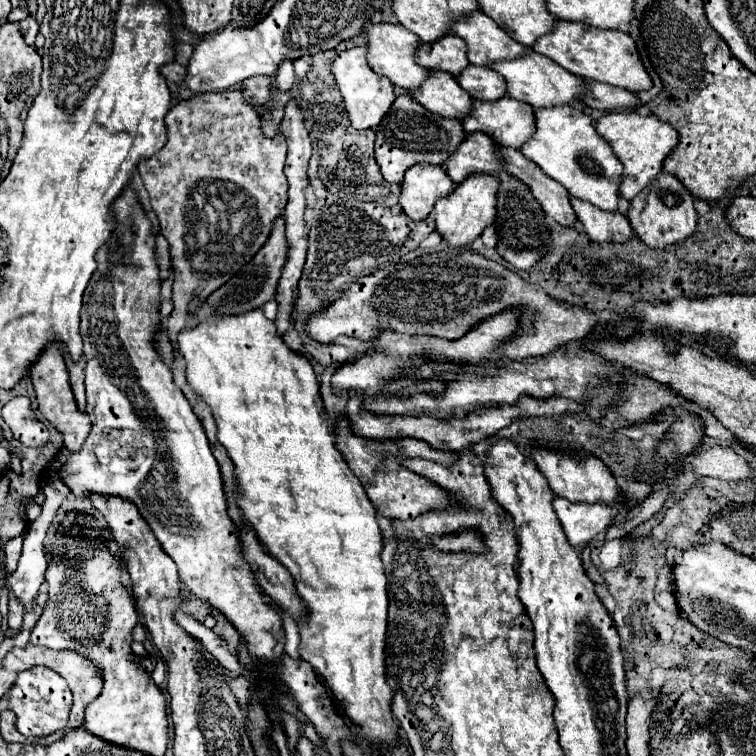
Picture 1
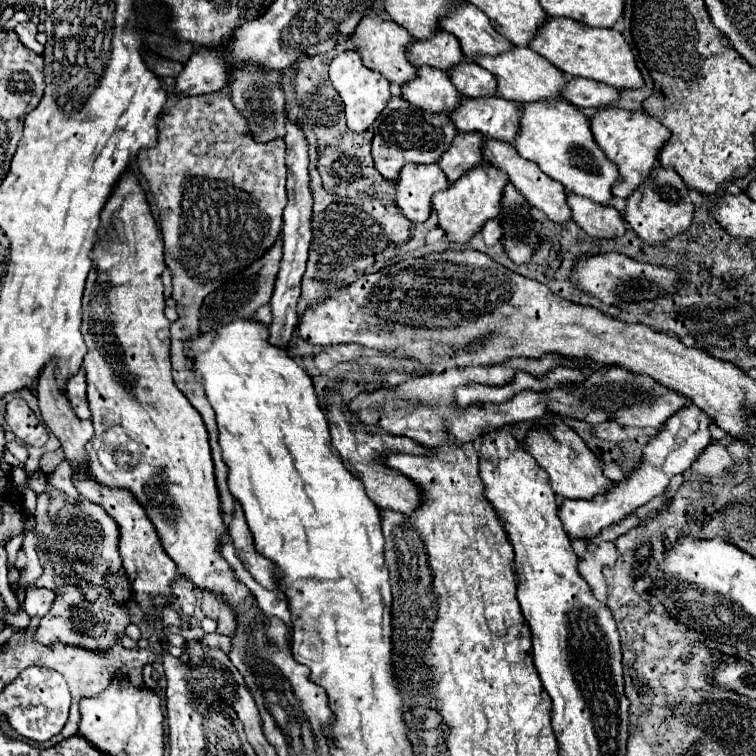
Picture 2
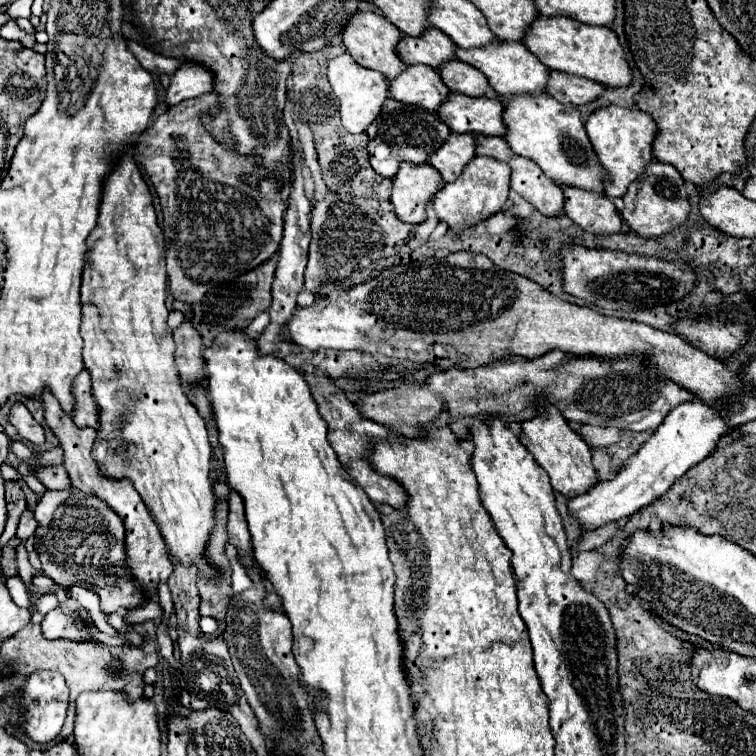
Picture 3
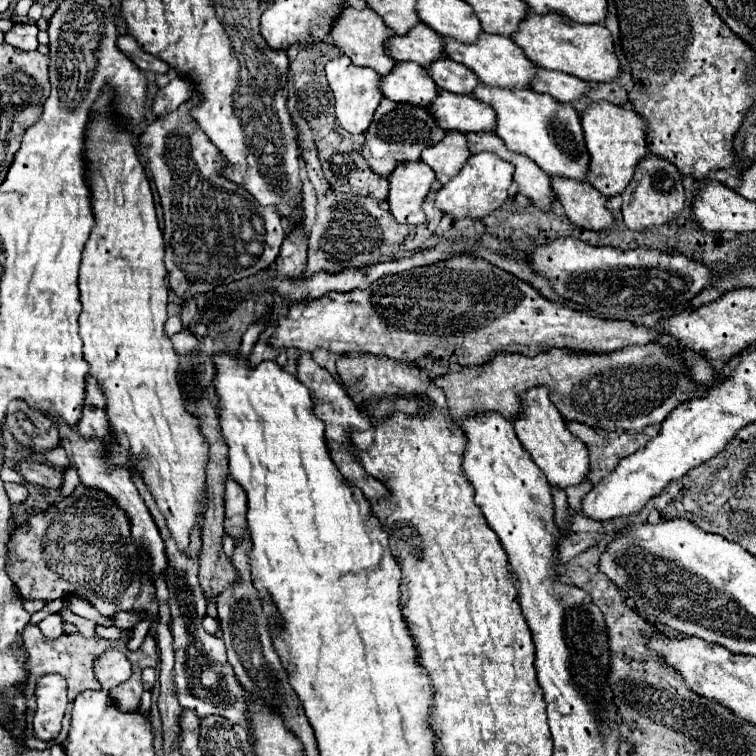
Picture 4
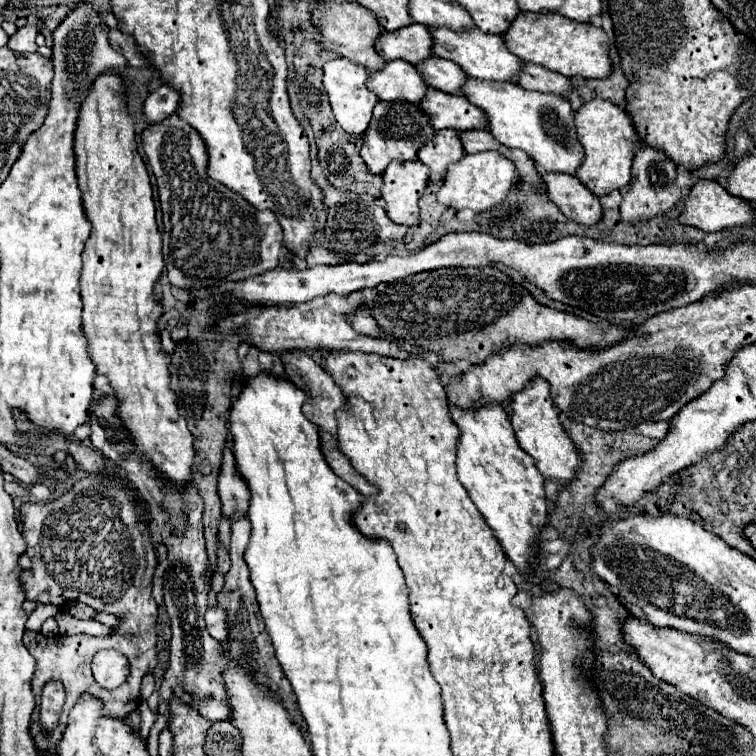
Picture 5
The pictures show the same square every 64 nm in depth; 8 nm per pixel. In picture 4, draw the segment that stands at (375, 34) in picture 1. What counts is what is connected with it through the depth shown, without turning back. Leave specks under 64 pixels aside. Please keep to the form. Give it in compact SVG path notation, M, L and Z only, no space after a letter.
M344 8L340 14L340 20L336 20L332 32L332 42L356 64L356 66L368 66L376 70L380 76L386 76L388 72L394 70L396 60L388 54L388 40L394 36L394 32L384 24L384 20L370 8L366 10L356 10L356 8Z

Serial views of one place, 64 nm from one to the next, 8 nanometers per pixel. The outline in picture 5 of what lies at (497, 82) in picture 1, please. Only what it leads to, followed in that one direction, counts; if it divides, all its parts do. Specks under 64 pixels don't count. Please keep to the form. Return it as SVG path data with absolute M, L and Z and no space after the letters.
M432 56L426 62L420 62L416 68L424 76L426 84L448 94L460 94L464 84L468 82L468 76L456 62L444 60L438 56Z

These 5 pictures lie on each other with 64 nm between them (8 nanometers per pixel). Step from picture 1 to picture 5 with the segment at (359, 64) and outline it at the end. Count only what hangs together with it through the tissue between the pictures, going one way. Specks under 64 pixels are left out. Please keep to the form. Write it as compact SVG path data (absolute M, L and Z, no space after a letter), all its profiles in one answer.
M334 58L324 64L324 88L330 96L330 106L332 106L334 118L348 134L364 134L364 130L370 124L372 110L378 102L376 94L366 88L368 78L370 78L370 70L350 62L348 58Z

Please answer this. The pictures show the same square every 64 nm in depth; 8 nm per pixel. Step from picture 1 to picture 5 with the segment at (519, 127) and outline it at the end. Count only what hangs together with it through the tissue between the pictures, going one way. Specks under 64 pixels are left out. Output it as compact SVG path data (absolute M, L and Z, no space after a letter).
M428 88L428 96L424 98L424 102L420 102L420 108L430 116L436 130L482 130L488 124L488 116L462 94L456 96Z

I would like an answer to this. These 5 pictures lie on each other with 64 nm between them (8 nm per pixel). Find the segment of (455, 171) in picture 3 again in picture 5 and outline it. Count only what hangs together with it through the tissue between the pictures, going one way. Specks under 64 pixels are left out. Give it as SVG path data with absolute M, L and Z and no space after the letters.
M440 130L436 134L436 140L432 144L426 144L420 148L418 158L430 168L430 180L438 182L446 178L448 166L458 162L460 156L464 156L464 146L460 142L460 136L456 130Z

